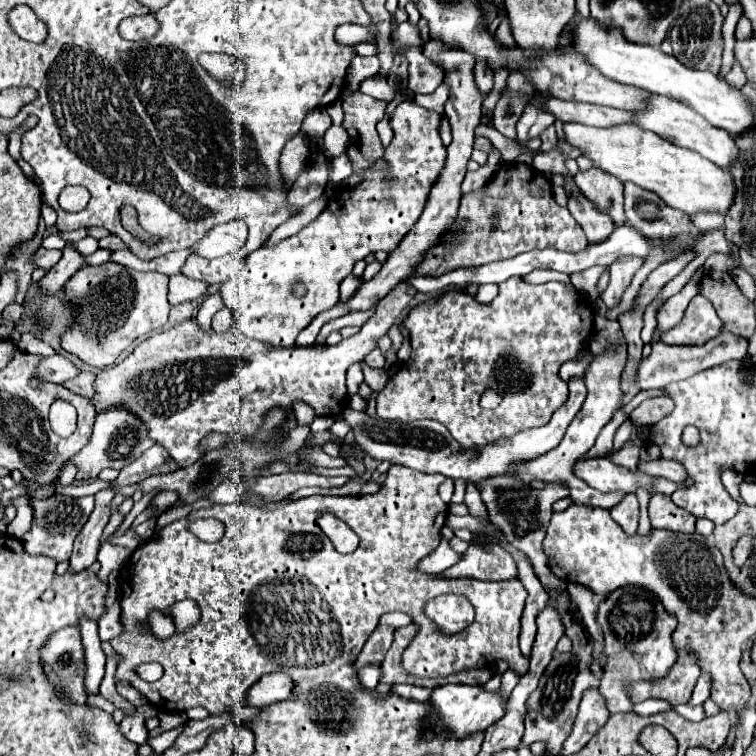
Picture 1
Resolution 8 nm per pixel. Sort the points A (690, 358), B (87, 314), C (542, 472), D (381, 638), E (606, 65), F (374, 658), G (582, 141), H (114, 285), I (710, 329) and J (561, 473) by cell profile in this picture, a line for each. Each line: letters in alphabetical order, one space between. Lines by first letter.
A
B H
C J
D F
E
G
I

